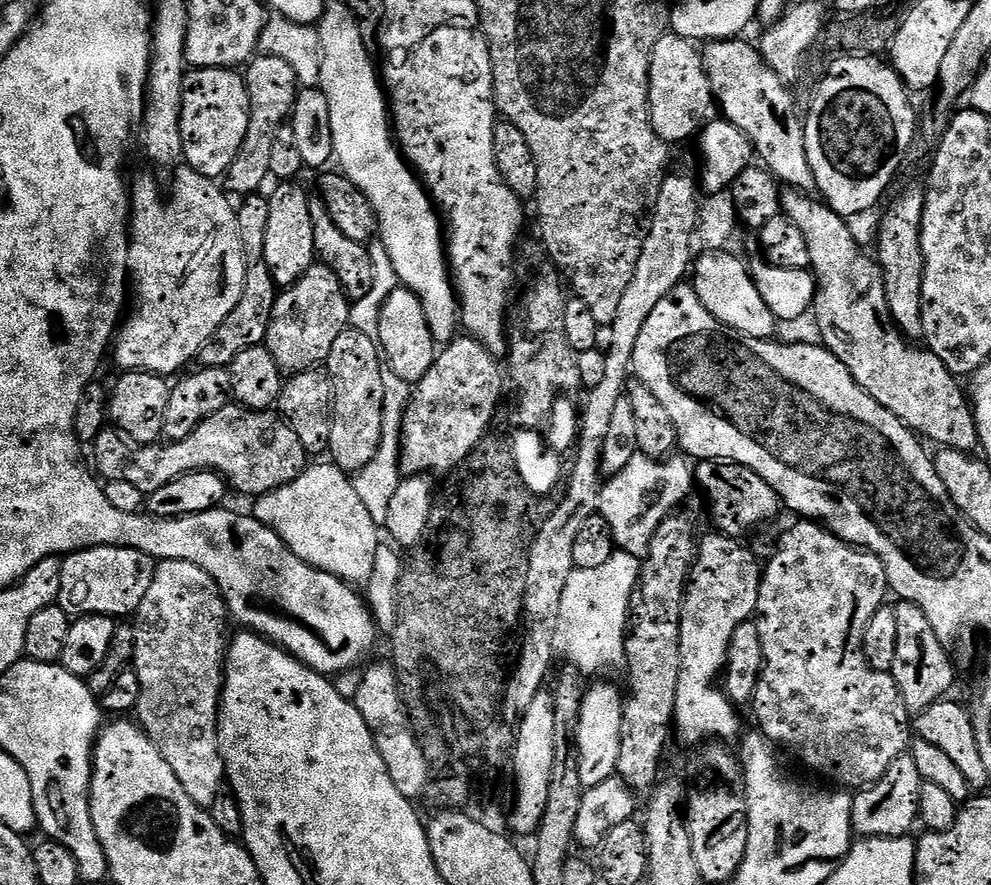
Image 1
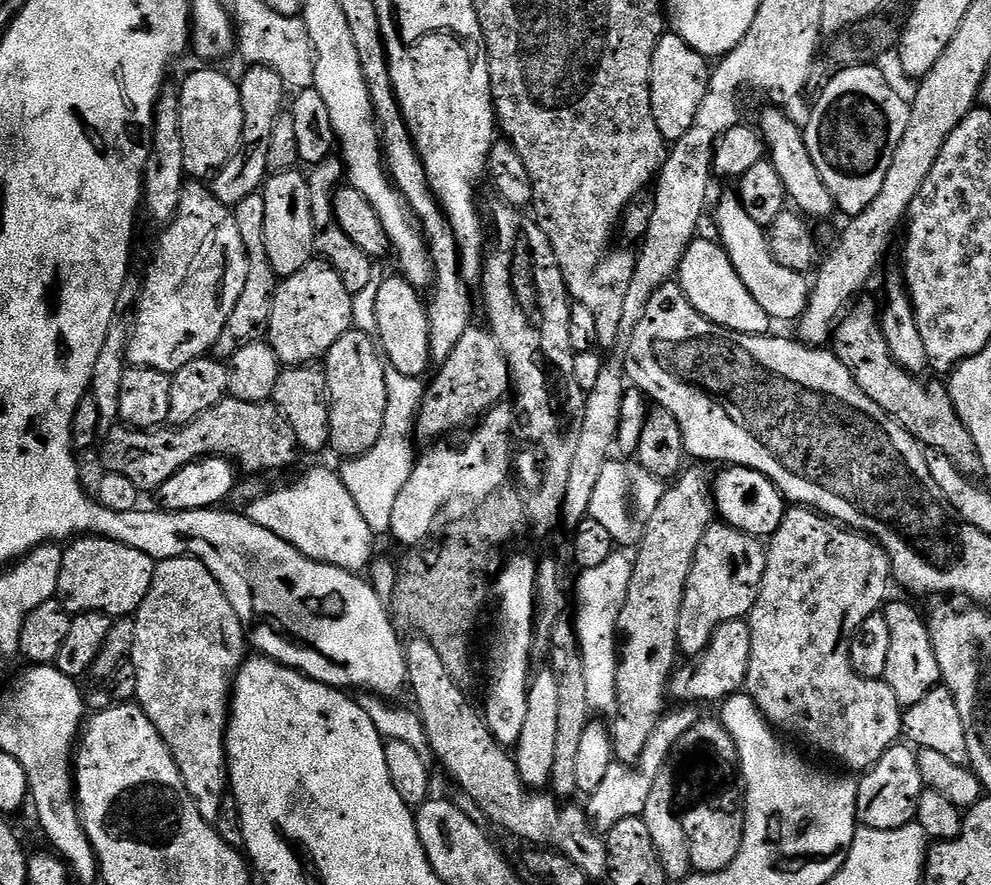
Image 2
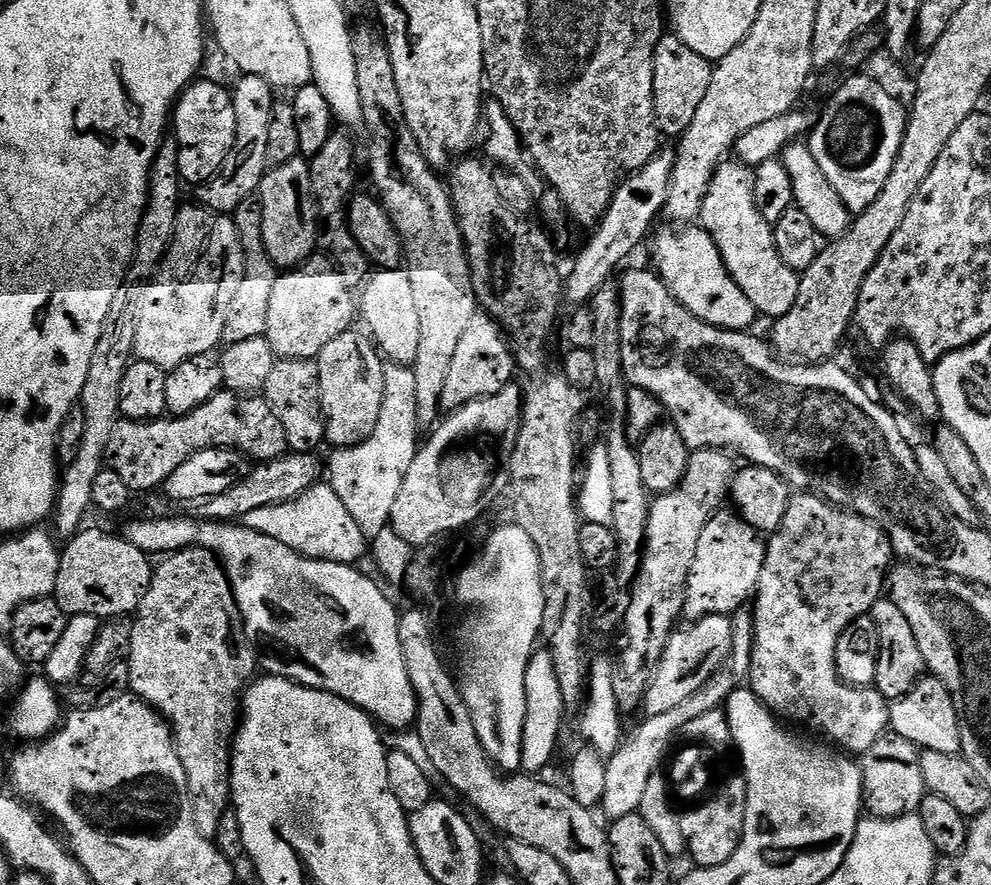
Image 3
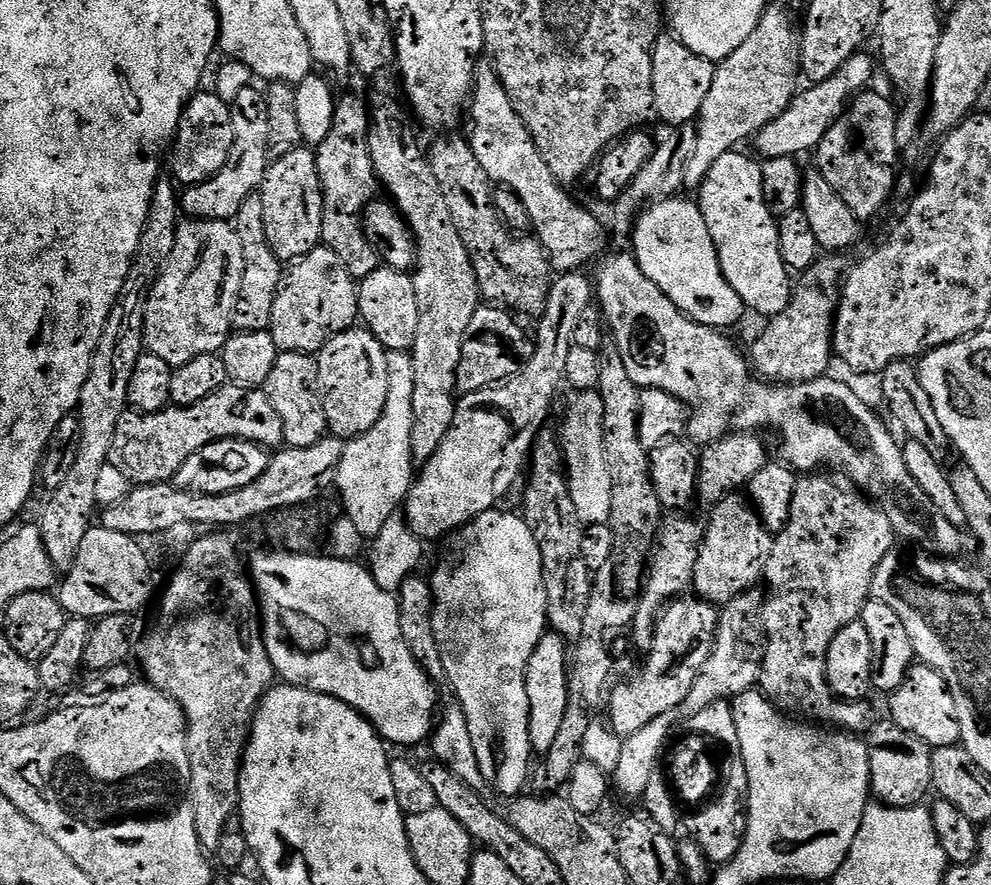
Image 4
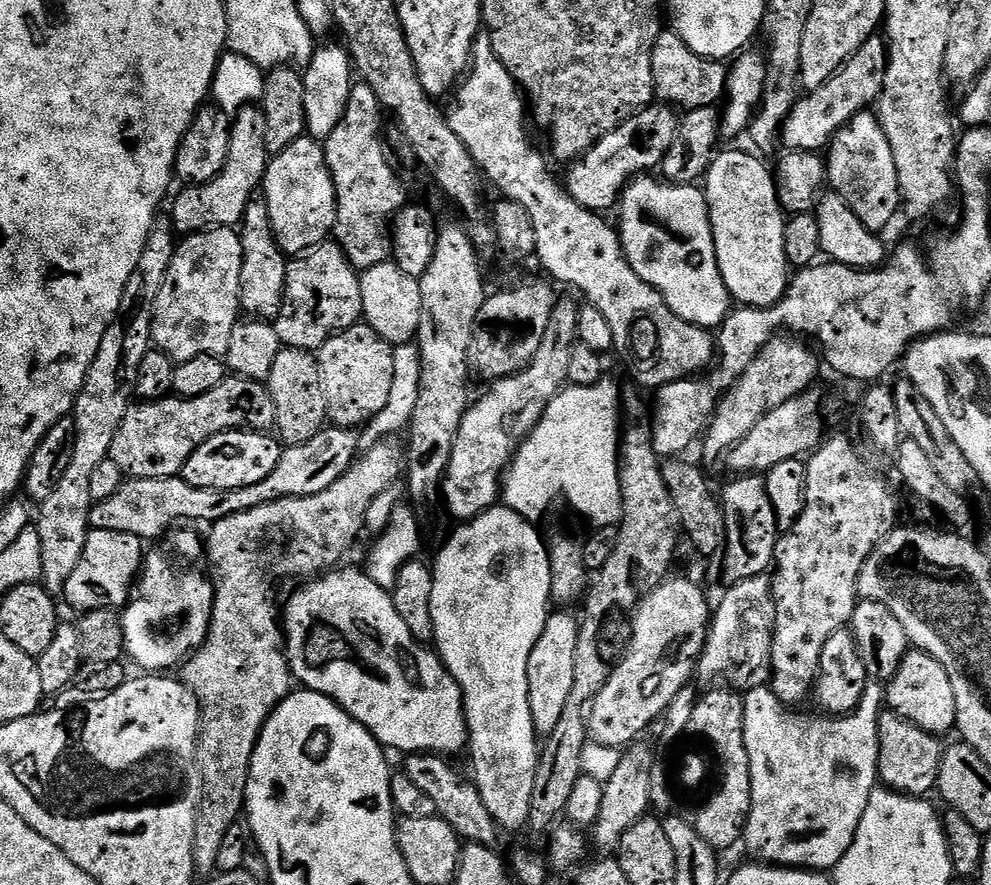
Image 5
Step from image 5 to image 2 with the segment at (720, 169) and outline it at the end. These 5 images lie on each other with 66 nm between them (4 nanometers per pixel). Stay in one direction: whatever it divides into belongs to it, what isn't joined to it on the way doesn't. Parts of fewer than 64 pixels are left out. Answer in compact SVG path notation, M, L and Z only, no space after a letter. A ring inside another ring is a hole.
M739 195L721 198L720 205L716 208L716 224L720 227L719 243L730 258L734 270L738 270L738 278L742 278L746 290L754 294L754 302L758 302L758 306L762 306L762 310L766 310L773 321L799 321L804 307L808 305L809 277L803 272L786 270L786 266L779 264L769 233L764 226L750 218Z

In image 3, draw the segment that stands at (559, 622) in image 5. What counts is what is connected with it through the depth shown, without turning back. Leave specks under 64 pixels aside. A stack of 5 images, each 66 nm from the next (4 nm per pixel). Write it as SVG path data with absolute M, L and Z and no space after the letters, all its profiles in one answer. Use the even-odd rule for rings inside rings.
M536 650L529 658L525 676L526 718L522 732L521 769L528 774L540 771L552 760L560 731L564 728L566 709L562 702L562 689L558 686L558 673L554 670L554 658L547 650Z

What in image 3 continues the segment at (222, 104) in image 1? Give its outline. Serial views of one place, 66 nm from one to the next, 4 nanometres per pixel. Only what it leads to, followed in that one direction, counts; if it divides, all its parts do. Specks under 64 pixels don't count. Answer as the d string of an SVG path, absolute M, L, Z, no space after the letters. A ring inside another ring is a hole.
M203 78L197 79L195 82L188 85L180 94L180 99L176 101L174 105L174 128L176 124L176 133L174 133L174 139L176 145L180 147L178 150L178 170L180 171L180 179L185 185L195 186L198 184L205 184L210 178L220 175L220 167L226 162L226 158L232 152L232 147L236 141L236 123L234 122L234 102L232 101L232 93L226 87L223 88L220 84L215 84L212 80L203 80Z

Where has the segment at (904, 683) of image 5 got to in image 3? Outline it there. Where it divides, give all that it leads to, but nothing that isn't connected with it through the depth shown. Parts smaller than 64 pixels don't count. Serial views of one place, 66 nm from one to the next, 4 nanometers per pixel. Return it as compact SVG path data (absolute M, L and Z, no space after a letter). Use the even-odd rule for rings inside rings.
M921 676L920 681L910 690L910 694L891 701L888 723L891 731L906 738L906 742L914 742L921 750L938 750L938 754L951 756L961 755L962 730L958 710L954 706L950 690L937 676Z

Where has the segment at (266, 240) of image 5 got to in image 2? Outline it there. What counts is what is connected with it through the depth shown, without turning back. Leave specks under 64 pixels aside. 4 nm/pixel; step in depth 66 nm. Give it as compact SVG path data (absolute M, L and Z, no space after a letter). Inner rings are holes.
M255 192L250 194L250 198L242 198L242 202L234 206L234 211L238 222L238 234L242 234L242 246L246 246L248 273L246 286L242 286L242 298L238 298L214 349L215 359L225 362L238 350L242 350L242 346L250 346L254 341L267 337L271 307L274 306L278 285L277 274L270 266L266 254L266 202L263 195Z

